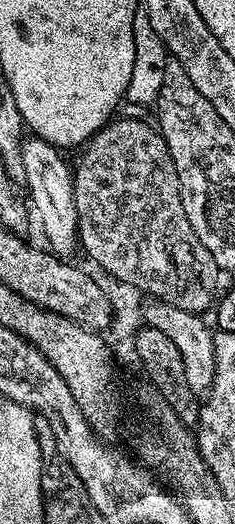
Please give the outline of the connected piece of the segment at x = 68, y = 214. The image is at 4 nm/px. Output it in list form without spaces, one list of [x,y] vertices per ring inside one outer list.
[[[25,138],[21,142],[23,156],[24,187],[29,187],[28,203],[37,211],[41,219],[41,228],[45,231],[44,243],[51,249],[53,255],[69,258],[73,251],[78,251],[79,237],[77,235],[77,211],[73,197],[73,168],[70,161],[64,160],[62,149],[46,140]]]

